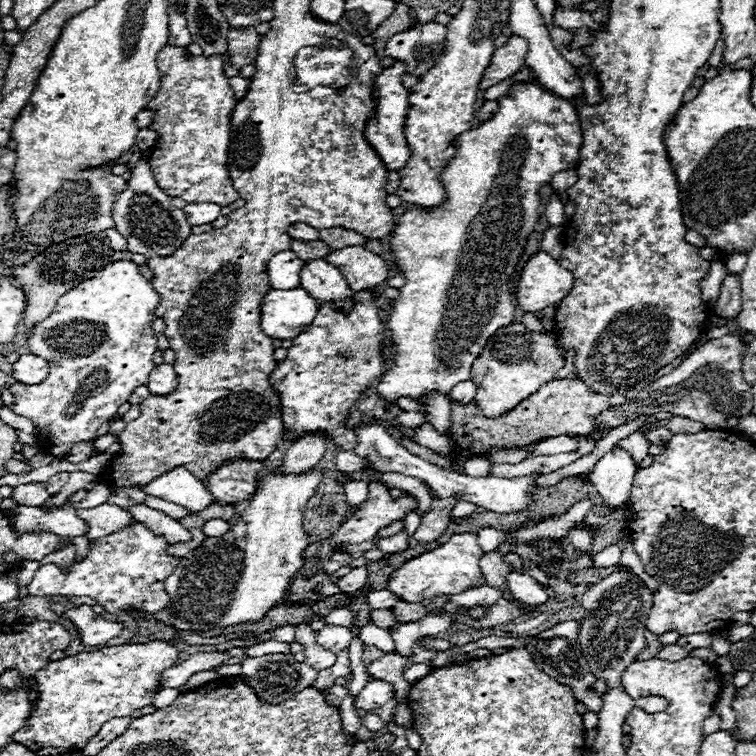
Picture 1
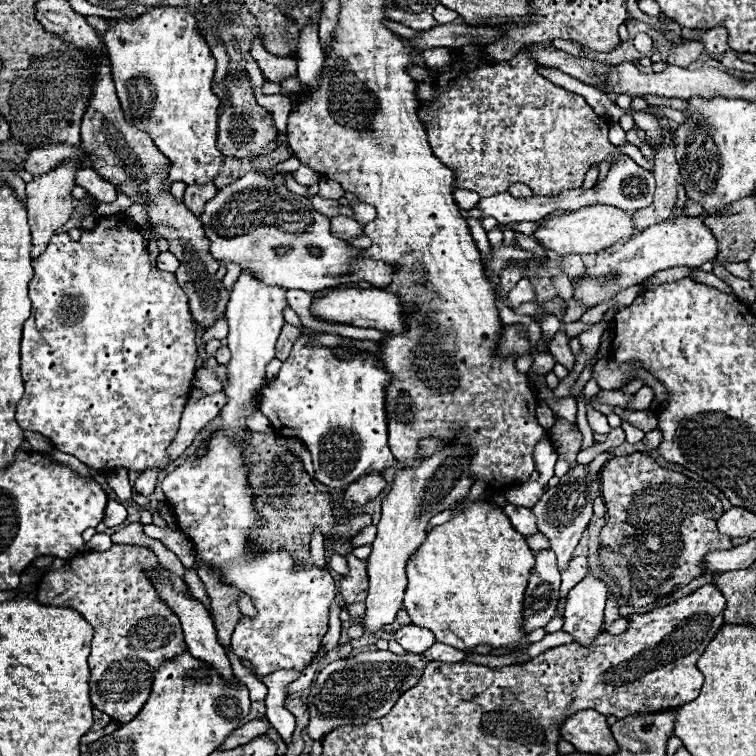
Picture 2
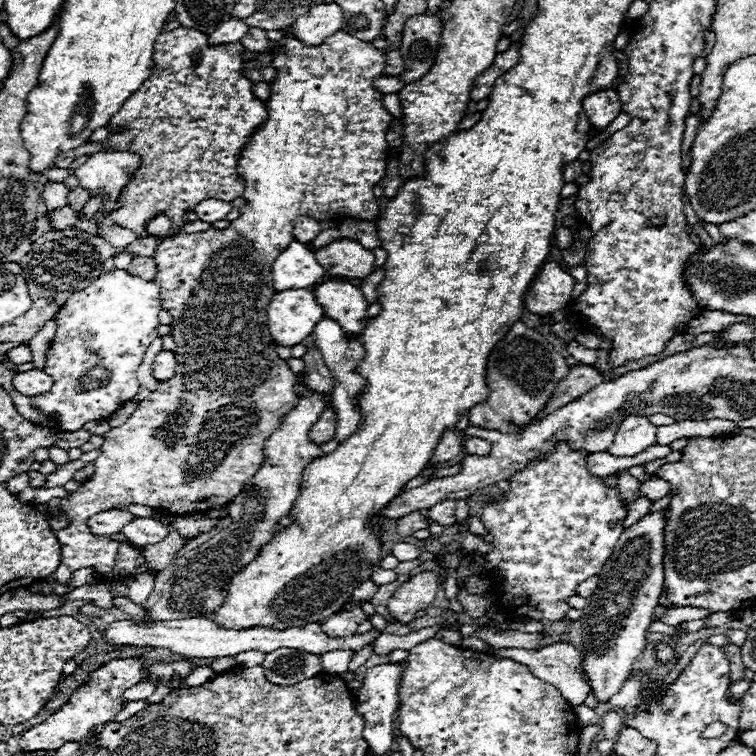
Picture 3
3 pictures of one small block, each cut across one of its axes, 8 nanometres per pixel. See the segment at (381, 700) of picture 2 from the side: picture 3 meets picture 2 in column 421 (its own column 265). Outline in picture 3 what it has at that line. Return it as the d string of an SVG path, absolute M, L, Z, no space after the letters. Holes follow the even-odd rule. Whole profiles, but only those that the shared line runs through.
M278 648L264 656L264 676L278 686L294 686L322 672L322 662L316 654L296 652L290 648Z

